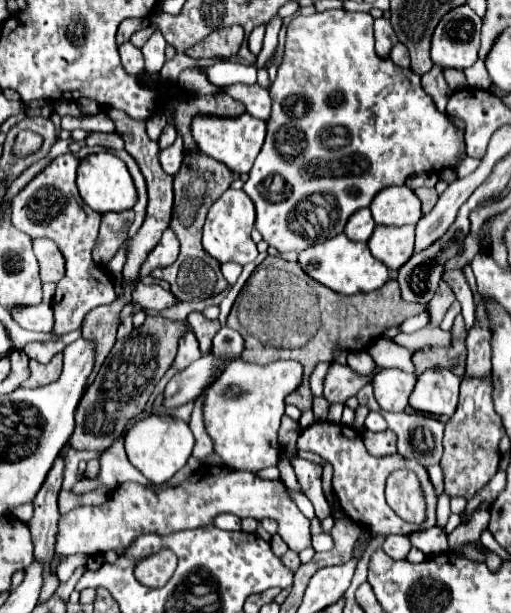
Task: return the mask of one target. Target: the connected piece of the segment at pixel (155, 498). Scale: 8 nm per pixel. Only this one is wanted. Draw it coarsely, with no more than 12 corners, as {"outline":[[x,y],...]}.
{"outline":[[202,465],[172,489],[120,483],[62,515],[56,555],[124,555],[138,535],[270,517],[292,551],[310,521],[282,481]]}

